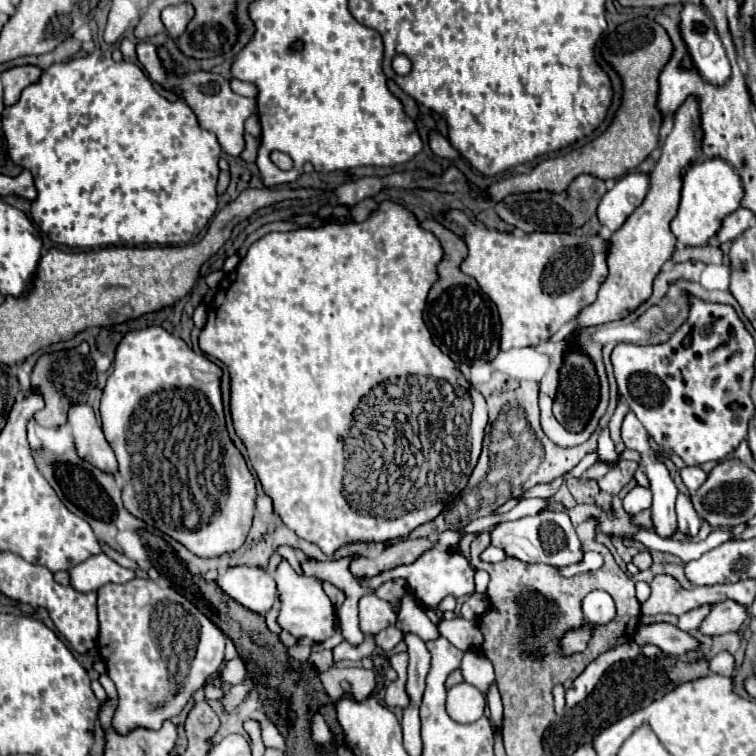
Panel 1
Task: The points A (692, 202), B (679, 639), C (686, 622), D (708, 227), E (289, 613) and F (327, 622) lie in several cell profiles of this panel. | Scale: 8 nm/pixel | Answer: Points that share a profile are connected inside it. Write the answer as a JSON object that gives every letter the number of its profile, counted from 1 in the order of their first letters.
{"A":1,"B":2,"C":3,"D":1,"E":4,"F":4}

